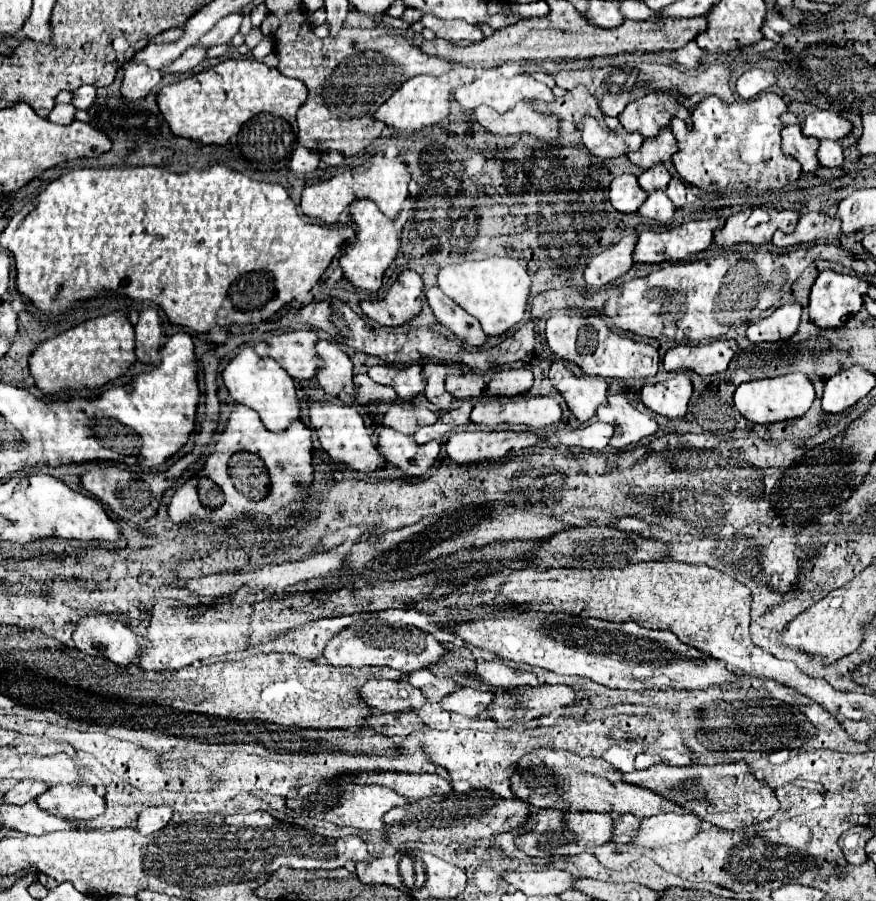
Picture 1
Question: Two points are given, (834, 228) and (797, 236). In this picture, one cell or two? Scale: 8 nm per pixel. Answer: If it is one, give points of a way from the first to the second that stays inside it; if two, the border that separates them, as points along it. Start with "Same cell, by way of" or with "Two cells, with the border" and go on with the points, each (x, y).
Same cell, by way of (816, 231)

